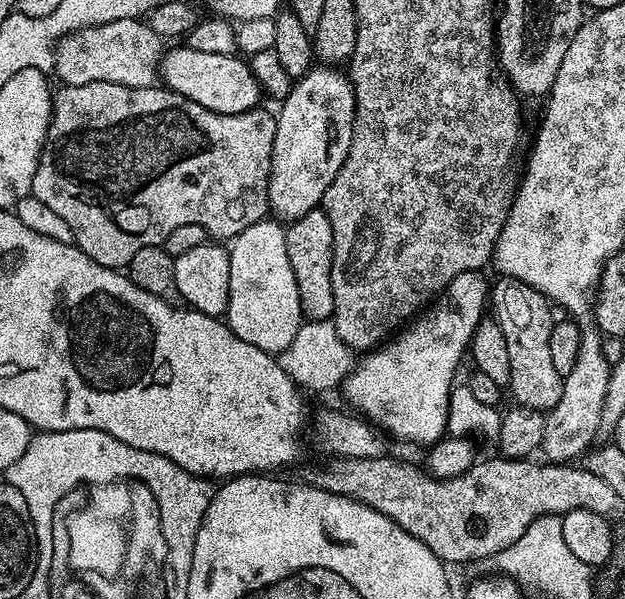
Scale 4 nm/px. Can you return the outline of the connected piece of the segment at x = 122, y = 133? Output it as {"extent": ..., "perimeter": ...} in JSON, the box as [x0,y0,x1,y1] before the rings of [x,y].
{"extent":[31,83,277,270],"perimeter":[[[83,83],[82,85],[62,84],[60,88],[61,90],[53,93],[53,119],[45,136],[45,146],[41,149],[37,160],[31,195],[42,203],[47,203],[47,207],[51,207],[55,215],[63,218],[63,223],[71,227],[73,244],[88,257],[95,259],[95,263],[108,269],[124,270],[128,266],[131,255],[135,255],[135,251],[143,251],[143,247],[152,245],[164,246],[167,235],[171,235],[175,227],[183,227],[186,223],[202,225],[209,232],[210,238],[232,239],[247,227],[270,216],[269,176],[277,118],[272,112],[269,114],[265,107],[248,109],[239,115],[223,115],[215,111],[207,111],[207,107],[199,107],[199,103],[170,89],[158,87],[156,84],[147,87],[123,87],[119,83]]]}

